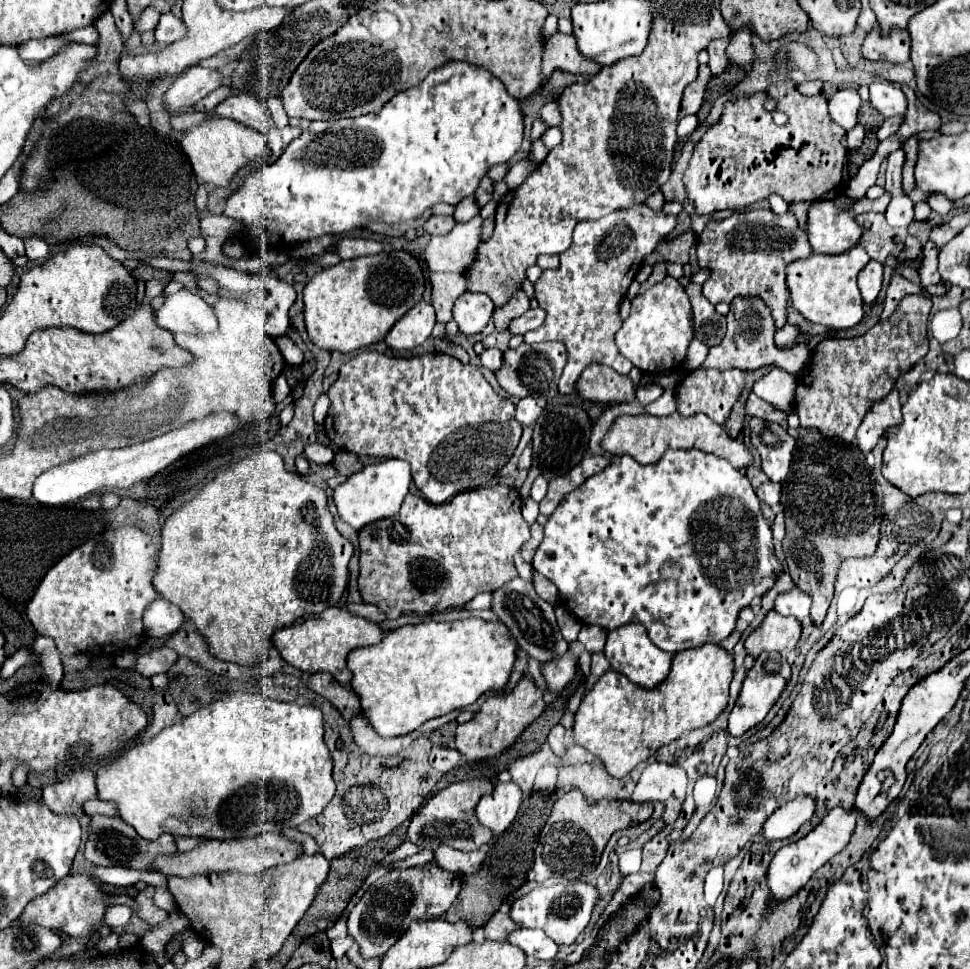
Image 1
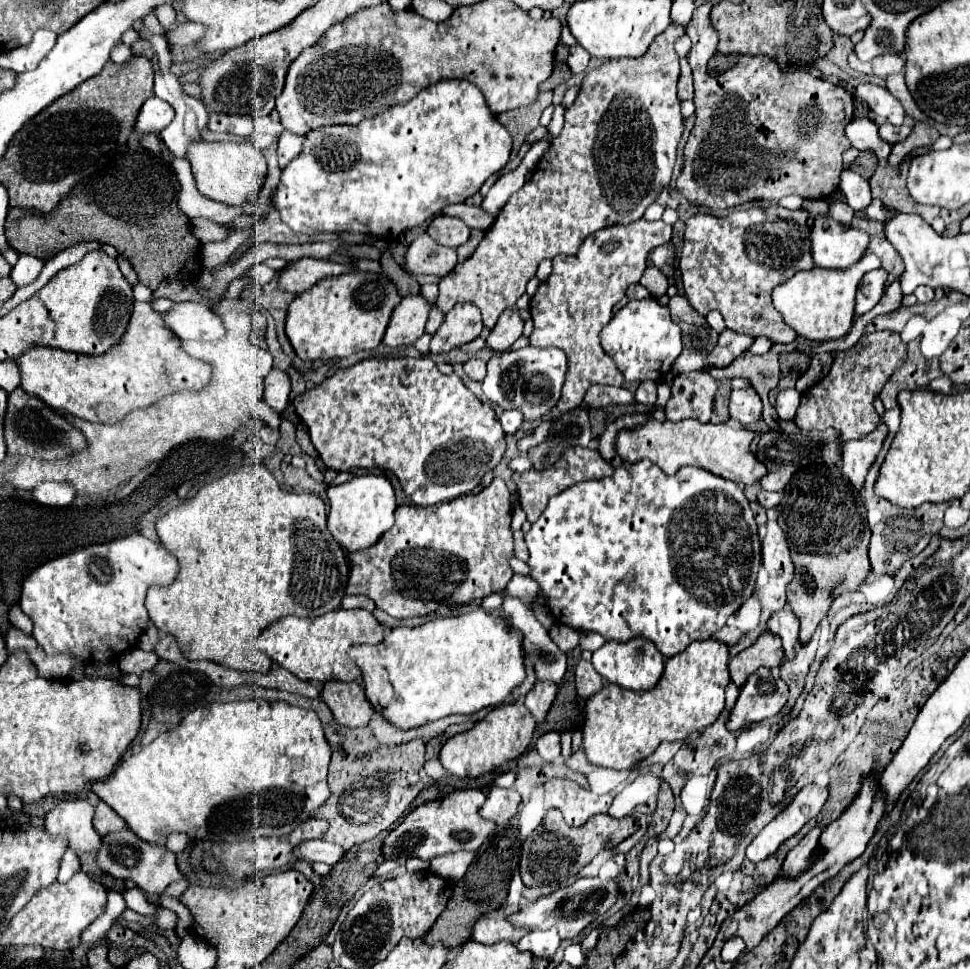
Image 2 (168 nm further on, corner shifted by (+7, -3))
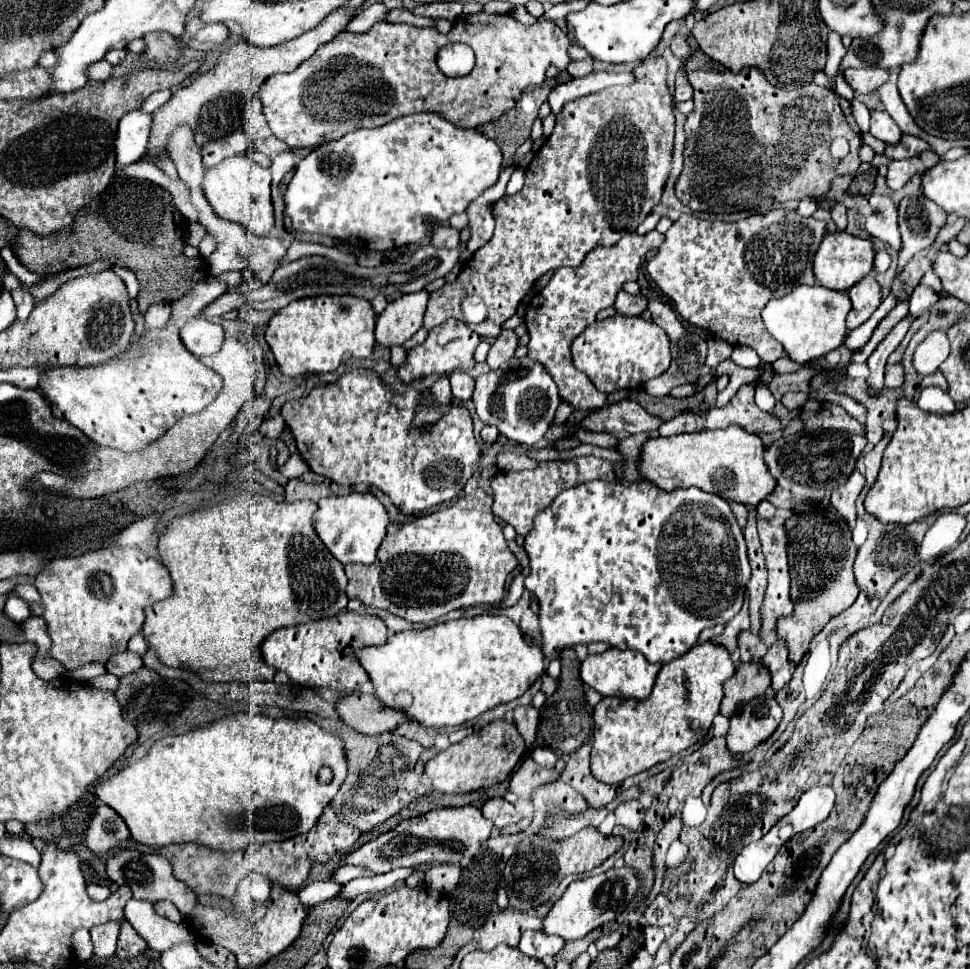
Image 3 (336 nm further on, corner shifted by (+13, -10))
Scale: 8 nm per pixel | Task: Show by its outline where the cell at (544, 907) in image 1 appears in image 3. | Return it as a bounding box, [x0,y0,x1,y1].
[543,867,641,941]

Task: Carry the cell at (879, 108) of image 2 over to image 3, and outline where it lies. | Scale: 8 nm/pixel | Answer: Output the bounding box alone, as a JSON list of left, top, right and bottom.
[871,111,901,145]

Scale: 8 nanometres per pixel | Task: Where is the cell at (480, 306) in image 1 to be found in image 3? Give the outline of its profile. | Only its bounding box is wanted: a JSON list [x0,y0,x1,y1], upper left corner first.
[397,319,481,383]

